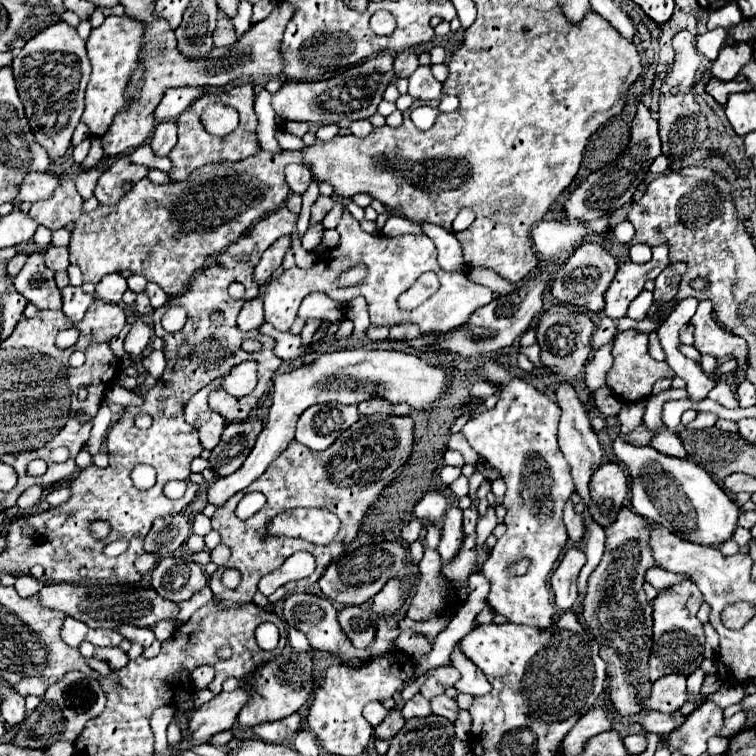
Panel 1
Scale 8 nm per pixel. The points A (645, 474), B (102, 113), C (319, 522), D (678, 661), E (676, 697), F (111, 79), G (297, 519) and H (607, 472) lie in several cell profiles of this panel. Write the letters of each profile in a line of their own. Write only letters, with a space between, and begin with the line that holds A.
A
B F
C G
D
E
H

